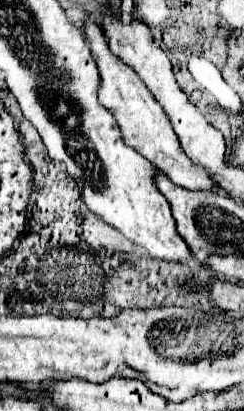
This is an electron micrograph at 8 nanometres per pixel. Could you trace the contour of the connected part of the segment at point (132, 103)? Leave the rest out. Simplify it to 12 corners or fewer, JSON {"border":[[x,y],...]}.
{"border":[[87,17],[101,103],[125,143],[173,183],[213,191],[161,105]]}

